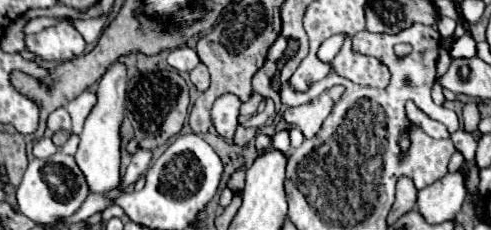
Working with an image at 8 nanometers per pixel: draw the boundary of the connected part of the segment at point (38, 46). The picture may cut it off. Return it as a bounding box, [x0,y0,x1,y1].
[26,23,86,61]

